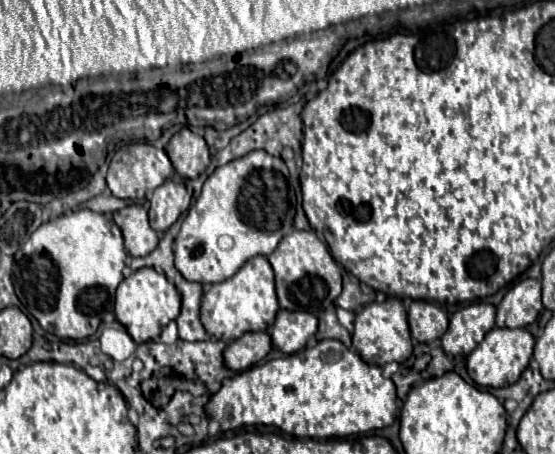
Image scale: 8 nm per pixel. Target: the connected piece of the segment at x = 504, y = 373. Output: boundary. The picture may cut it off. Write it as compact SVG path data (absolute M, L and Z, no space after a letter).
M492 328L486 338L476 346L476 350L468 356L468 376L478 384L486 388L500 388L514 384L520 374L528 368L530 358L534 352L534 336L524 328Z

